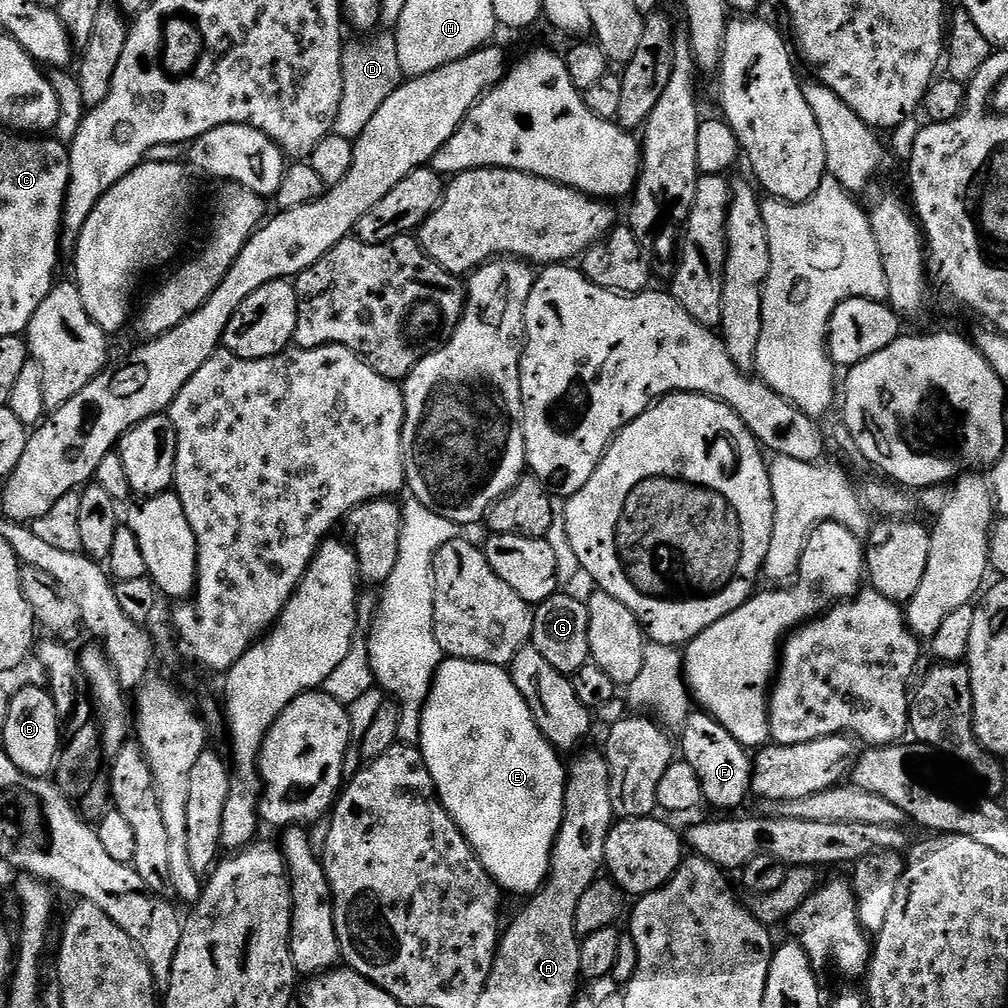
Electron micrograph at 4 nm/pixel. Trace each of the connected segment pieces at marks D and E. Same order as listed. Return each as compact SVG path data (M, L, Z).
M395 35L371 37L372 44L349 43L342 54L342 106L338 106L335 135L356 141L366 130L367 124L378 114L382 102L394 94L394 90L405 79L398 62Z
M445 659L440 669L437 670L435 678L432 679L432 693L429 694L428 701L424 703L424 716L420 721L422 730L418 747L434 778L436 795L440 797L442 806L448 811L450 818L454 818L458 830L462 830L462 834L470 842L482 866L486 866L486 870L495 878L505 893L517 892L518 895L527 897L529 894L539 892L540 887L548 878L548 867L552 864L552 847L558 830L562 826L566 764L565 761L560 761L561 753L553 748L551 742L538 730L530 706L526 706L522 694L518 694L518 686L514 686L509 669L498 664L483 664L477 660Z

